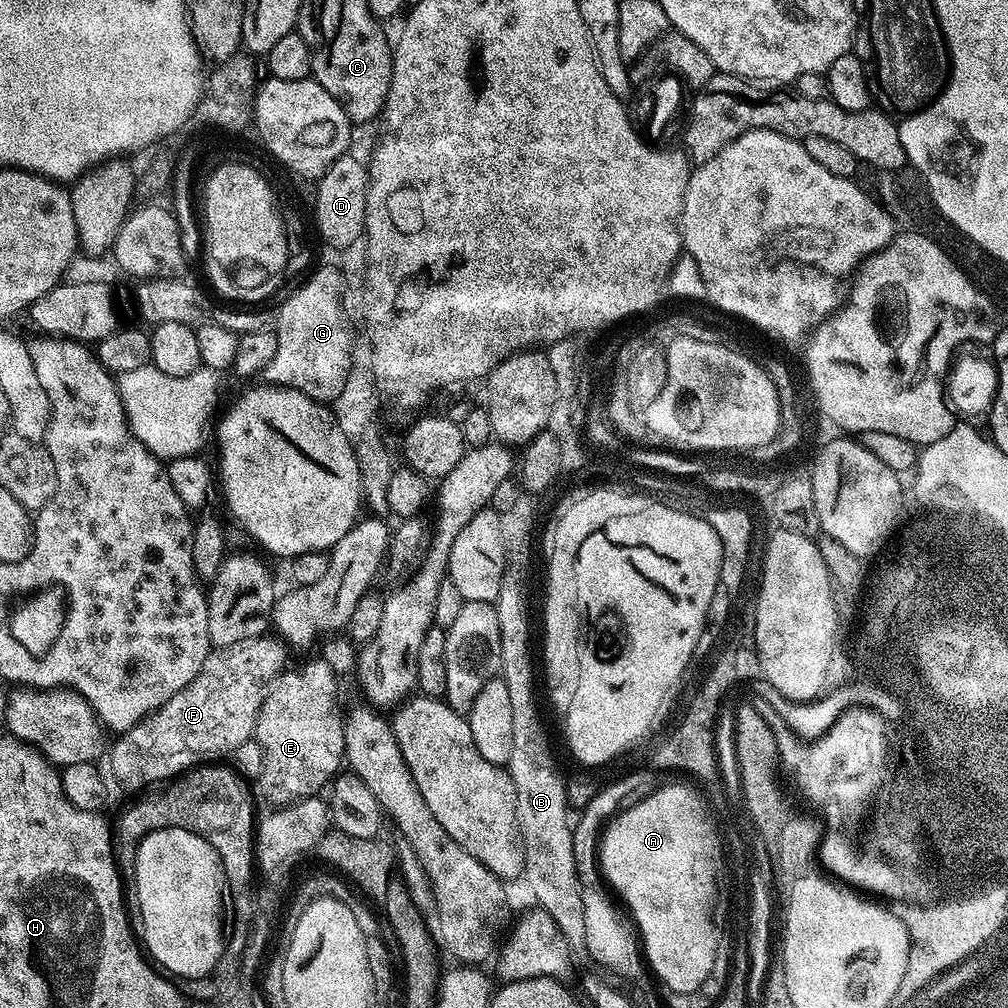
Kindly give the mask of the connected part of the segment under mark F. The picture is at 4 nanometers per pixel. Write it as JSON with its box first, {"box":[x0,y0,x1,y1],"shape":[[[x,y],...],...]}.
{"box":[108,634,286,790],"shape":[[[270,634],[243,640],[230,648],[209,652],[199,674],[186,687],[175,692],[160,708],[145,716],[133,728],[115,737],[116,745],[108,756],[108,764],[112,767],[111,779],[116,779],[128,788],[144,790],[149,786],[159,785],[159,780],[171,781],[205,762],[219,761],[219,756],[231,757],[234,746],[242,746],[242,742],[253,739],[258,710],[266,698],[268,688],[275,682],[276,677],[285,671],[284,652],[286,653],[285,645]]]}

